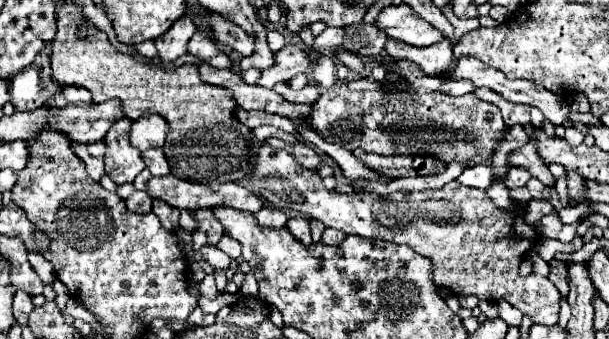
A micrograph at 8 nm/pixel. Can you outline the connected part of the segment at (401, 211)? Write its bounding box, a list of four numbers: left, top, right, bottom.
[246,145,562,323]

